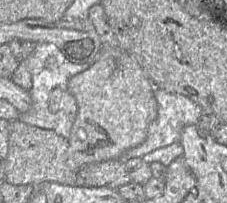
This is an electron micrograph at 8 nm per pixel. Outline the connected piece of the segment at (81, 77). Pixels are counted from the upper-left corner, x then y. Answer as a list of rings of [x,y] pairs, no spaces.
[[[123,51],[118,60],[111,57],[98,58],[87,70],[71,77],[67,89],[75,97],[78,106],[77,117],[68,138],[70,166],[77,169],[94,162],[118,159],[131,148],[140,145],[158,115],[153,83],[138,62]]]

